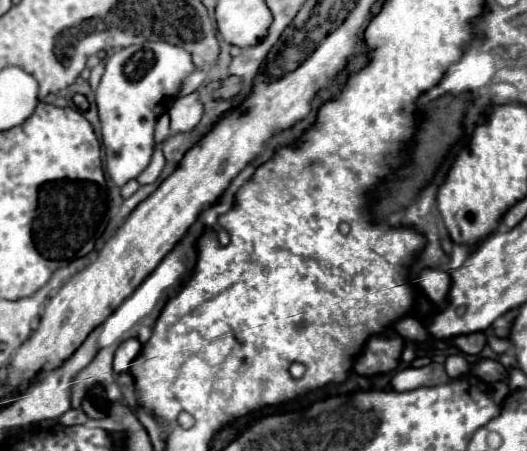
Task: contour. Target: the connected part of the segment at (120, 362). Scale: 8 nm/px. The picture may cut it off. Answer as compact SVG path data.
M131 337L127 341L123 341L117 351L115 351L115 357L113 357L113 369L115 373L123 373L123 371L129 371L129 365L131 361L139 355L142 344L139 343L137 337Z

